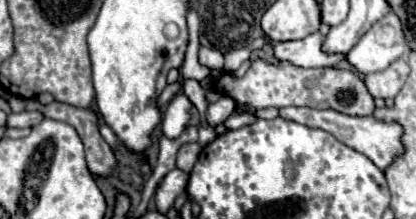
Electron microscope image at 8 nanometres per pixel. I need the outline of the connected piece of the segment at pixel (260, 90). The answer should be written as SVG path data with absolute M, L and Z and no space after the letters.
M259 59L253 61L243 79L233 79L231 75L225 75L219 79L217 85L225 95L233 97L239 107L249 105L253 109L279 109L287 105L299 105L315 109L333 109L353 117L367 117L375 109L373 97L369 95L359 73L345 69L301 69L291 63L269 63Z

